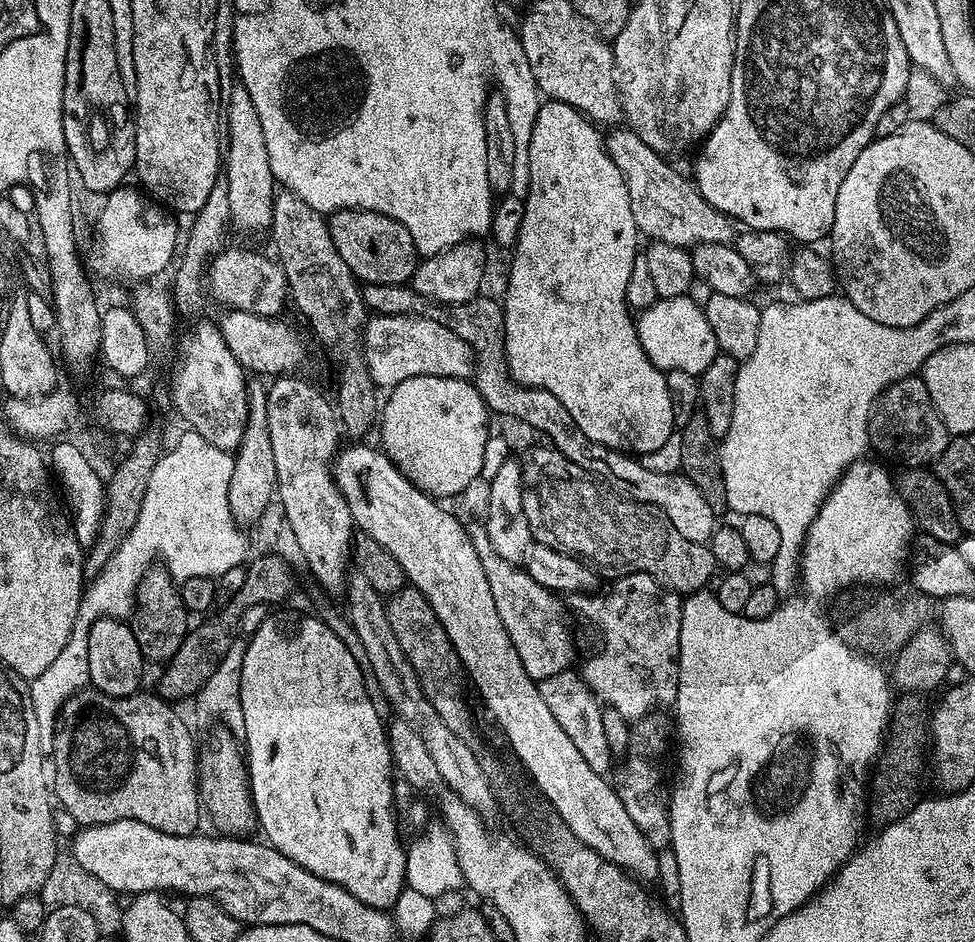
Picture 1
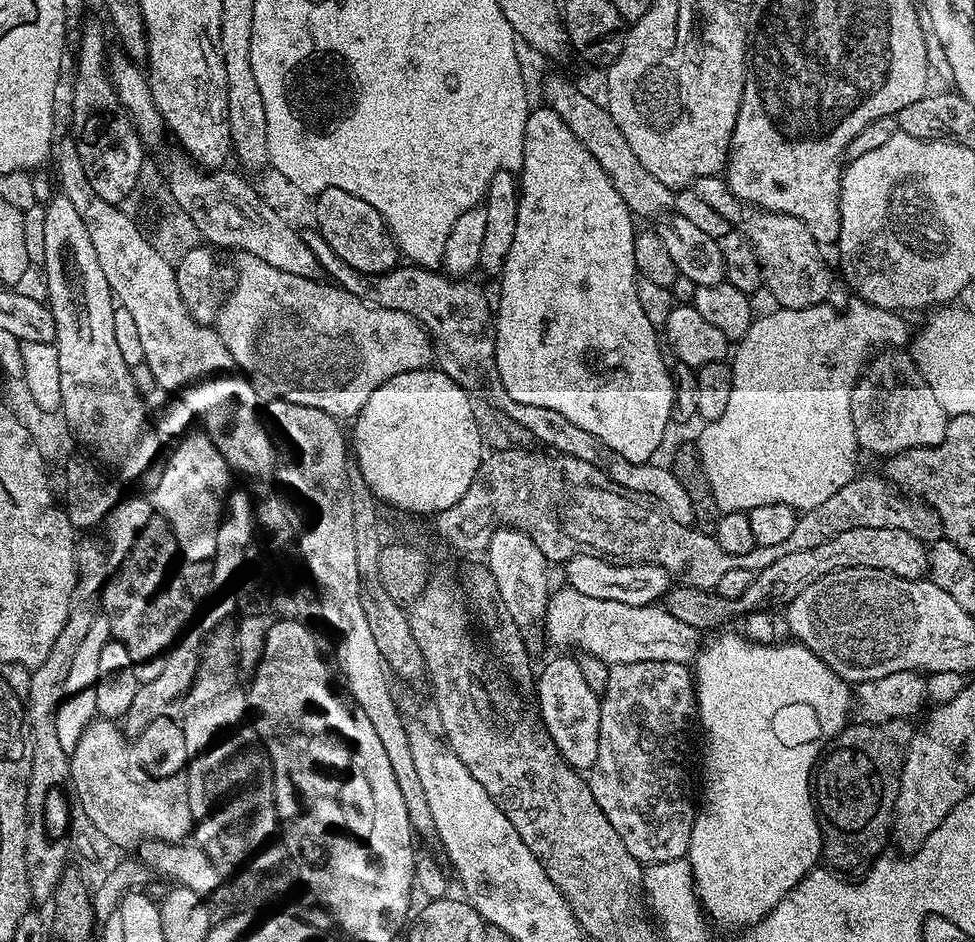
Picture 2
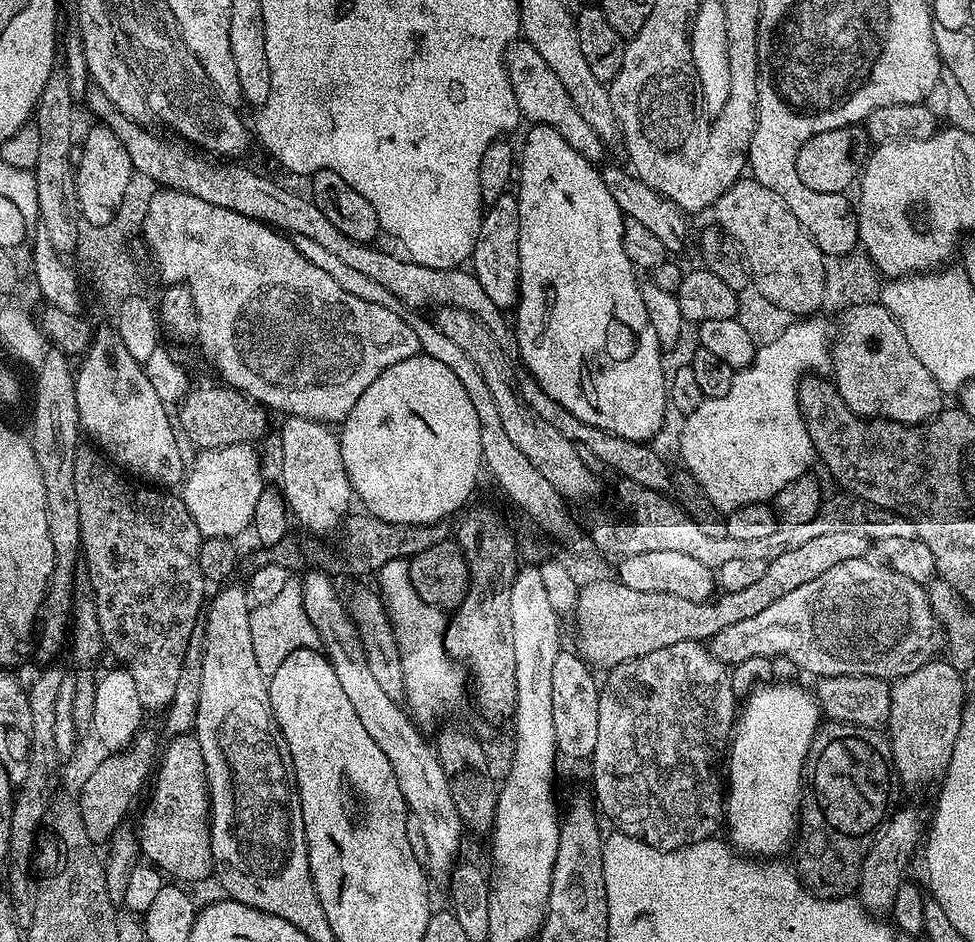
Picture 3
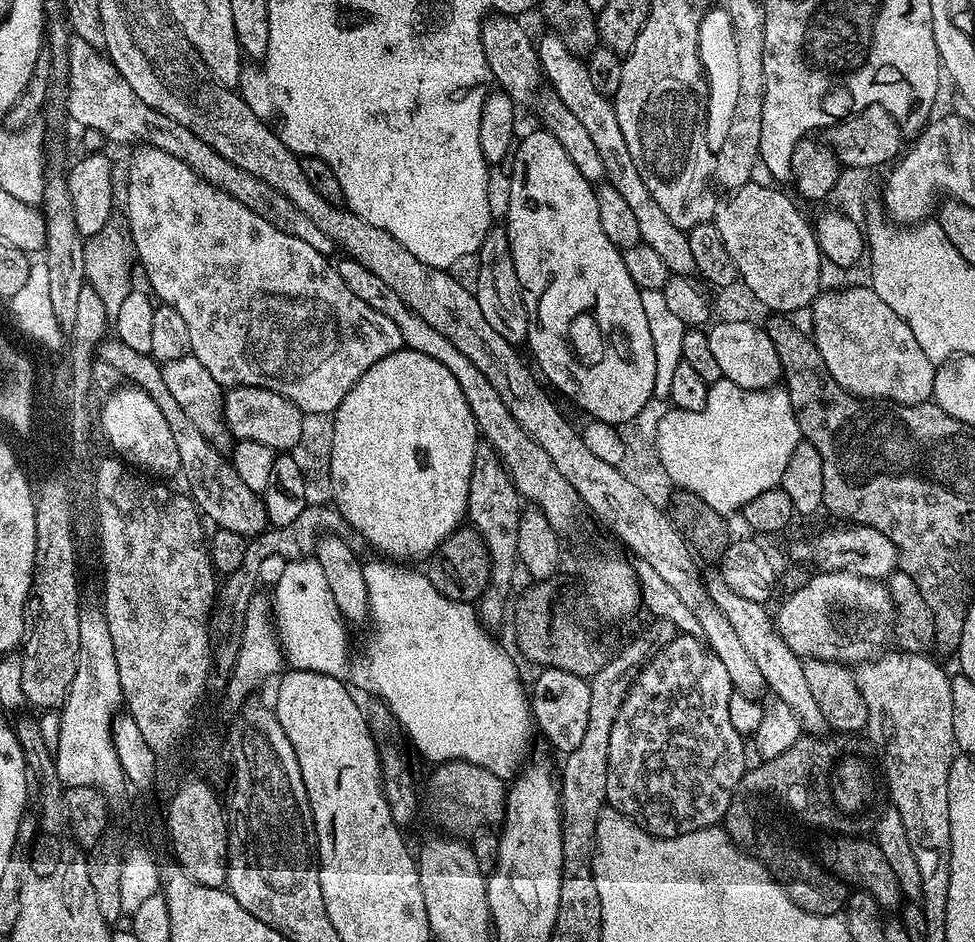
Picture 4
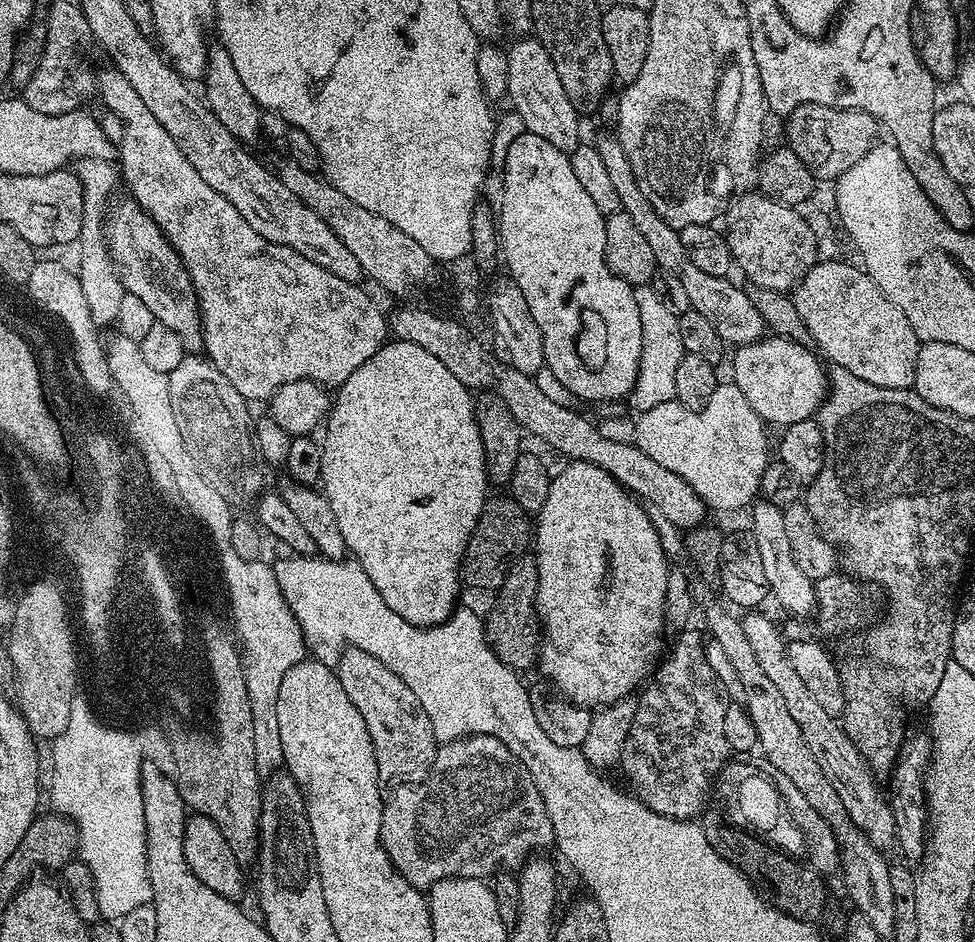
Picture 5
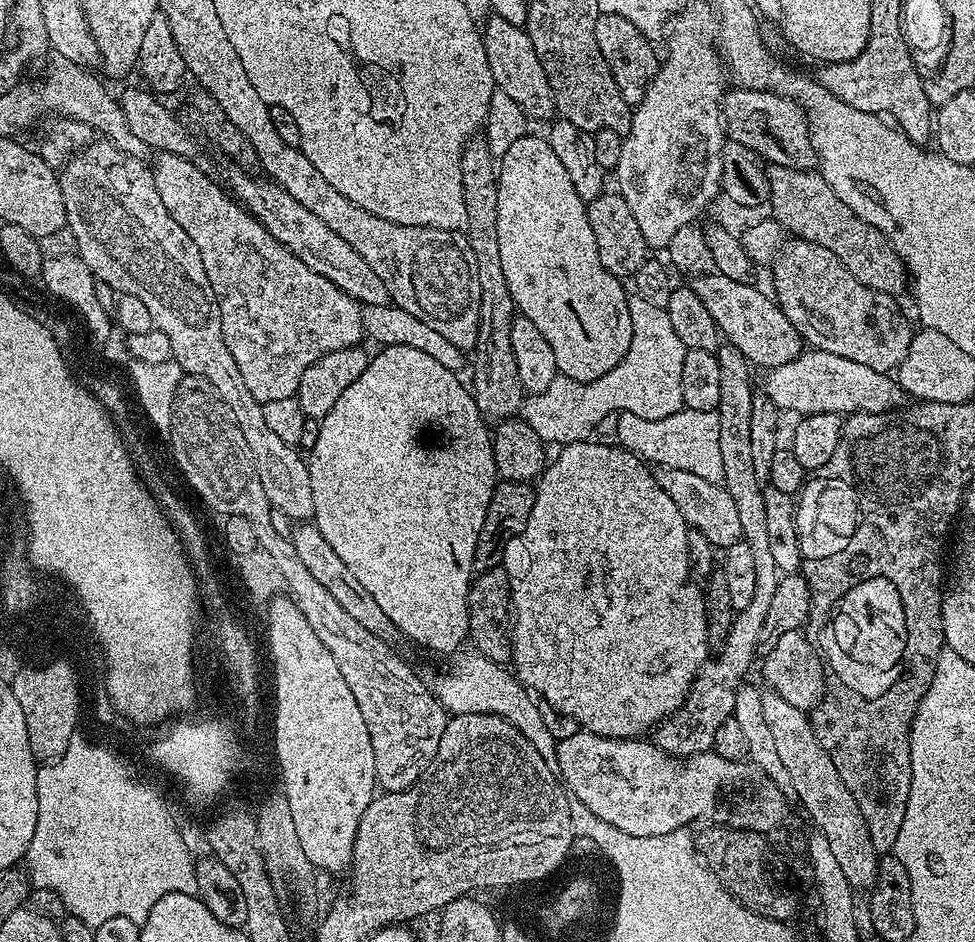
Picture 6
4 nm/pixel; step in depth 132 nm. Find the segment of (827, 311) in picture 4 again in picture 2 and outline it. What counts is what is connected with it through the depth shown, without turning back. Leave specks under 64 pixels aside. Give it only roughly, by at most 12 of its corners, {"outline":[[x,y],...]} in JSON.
{"outline":[[881,351],[852,391],[861,449],[940,444],[950,419],[911,355]]}

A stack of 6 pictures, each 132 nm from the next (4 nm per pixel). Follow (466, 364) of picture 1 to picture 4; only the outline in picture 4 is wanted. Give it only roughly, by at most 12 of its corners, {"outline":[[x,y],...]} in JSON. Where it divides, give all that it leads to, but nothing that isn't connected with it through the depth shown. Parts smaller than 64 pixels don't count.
{"outline":[[129,158],[151,295],[225,389],[335,413],[404,347],[314,246]]}

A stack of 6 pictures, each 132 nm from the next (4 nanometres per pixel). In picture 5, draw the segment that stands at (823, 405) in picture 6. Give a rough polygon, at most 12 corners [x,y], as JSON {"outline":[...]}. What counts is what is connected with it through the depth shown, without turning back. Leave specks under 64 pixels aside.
{"outline":[[768,334],[733,351],[731,383],[765,425],[813,419],[821,357]]}

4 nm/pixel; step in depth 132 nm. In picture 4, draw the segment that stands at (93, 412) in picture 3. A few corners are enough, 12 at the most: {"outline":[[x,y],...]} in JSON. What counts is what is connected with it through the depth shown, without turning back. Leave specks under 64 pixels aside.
{"outline":[[112,392],[98,428],[119,459],[152,478],[181,471],[150,394]]}

